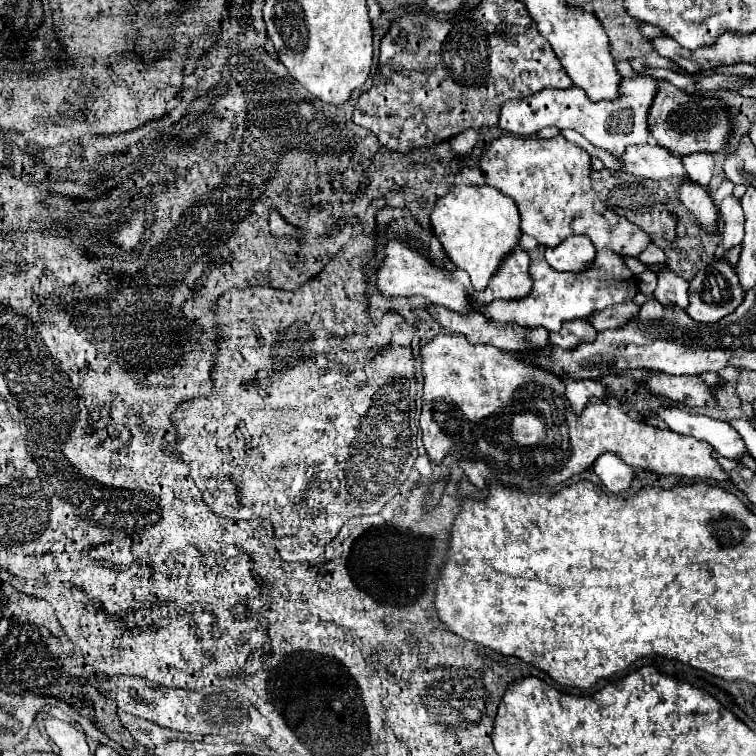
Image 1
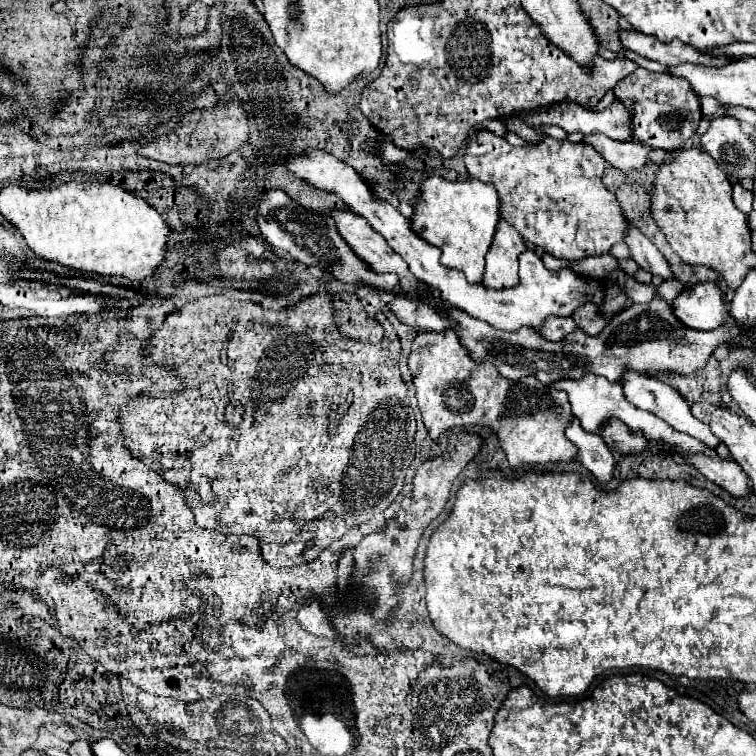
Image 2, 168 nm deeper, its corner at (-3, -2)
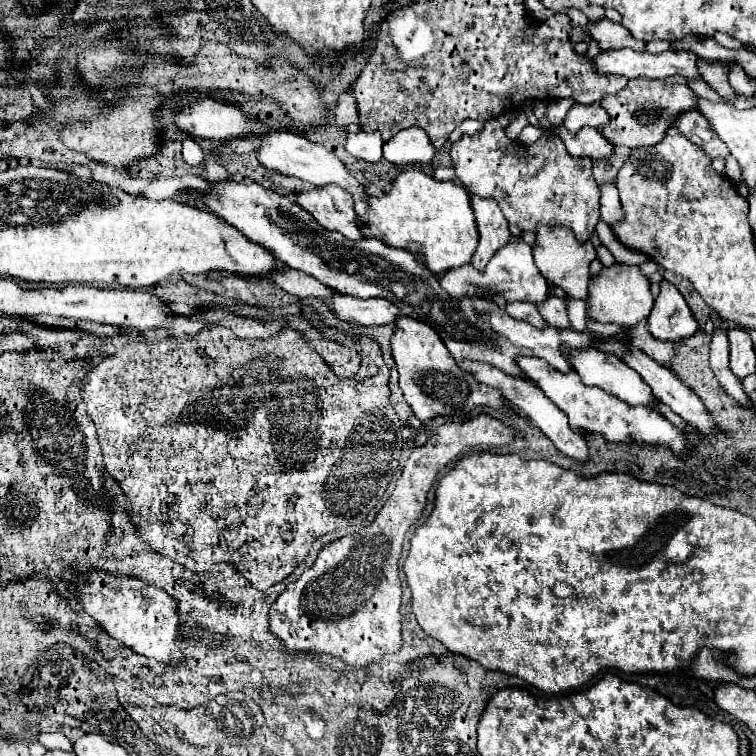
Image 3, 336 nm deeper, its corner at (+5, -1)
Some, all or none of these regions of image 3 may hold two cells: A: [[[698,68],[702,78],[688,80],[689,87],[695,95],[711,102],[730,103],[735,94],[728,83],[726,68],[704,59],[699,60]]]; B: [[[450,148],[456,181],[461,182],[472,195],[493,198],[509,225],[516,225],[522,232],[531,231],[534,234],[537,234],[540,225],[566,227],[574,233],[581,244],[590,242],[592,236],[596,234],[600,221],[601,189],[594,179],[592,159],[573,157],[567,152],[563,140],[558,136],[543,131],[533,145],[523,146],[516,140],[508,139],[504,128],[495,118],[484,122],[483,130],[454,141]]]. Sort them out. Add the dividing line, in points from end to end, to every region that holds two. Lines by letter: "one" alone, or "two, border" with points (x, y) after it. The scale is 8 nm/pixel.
A: two, border (703, 77), (716, 92), (730, 99)
B: one

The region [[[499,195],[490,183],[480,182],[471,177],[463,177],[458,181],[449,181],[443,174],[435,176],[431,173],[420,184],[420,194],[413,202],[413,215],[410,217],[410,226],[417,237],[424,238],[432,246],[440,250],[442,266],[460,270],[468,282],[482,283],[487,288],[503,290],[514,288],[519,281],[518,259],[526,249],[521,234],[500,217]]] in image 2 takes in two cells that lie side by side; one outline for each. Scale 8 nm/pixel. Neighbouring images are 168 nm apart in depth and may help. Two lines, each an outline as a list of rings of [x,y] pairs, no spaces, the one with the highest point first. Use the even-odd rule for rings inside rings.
[[[431,173],[420,184],[420,194],[413,202],[413,215],[410,217],[410,226],[417,237],[424,238],[432,246],[440,250],[442,266],[460,270],[468,282],[482,283],[485,270],[485,255],[492,244],[495,229],[500,218],[499,195],[490,183],[480,182],[471,177],[463,177],[458,181],[449,181],[443,174],[435,176]]]
[[[500,217],[492,244],[485,255],[482,284],[494,290],[517,286],[518,259],[526,249],[525,243],[521,234]]]

